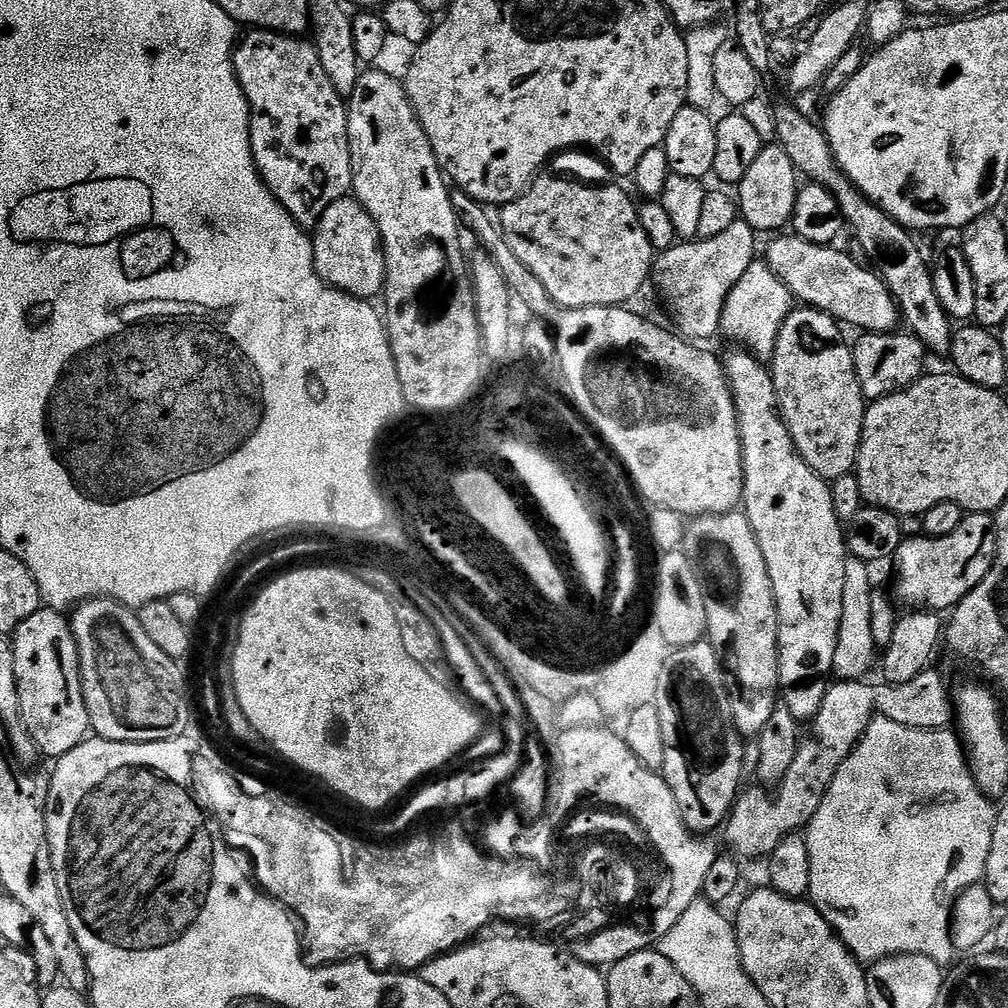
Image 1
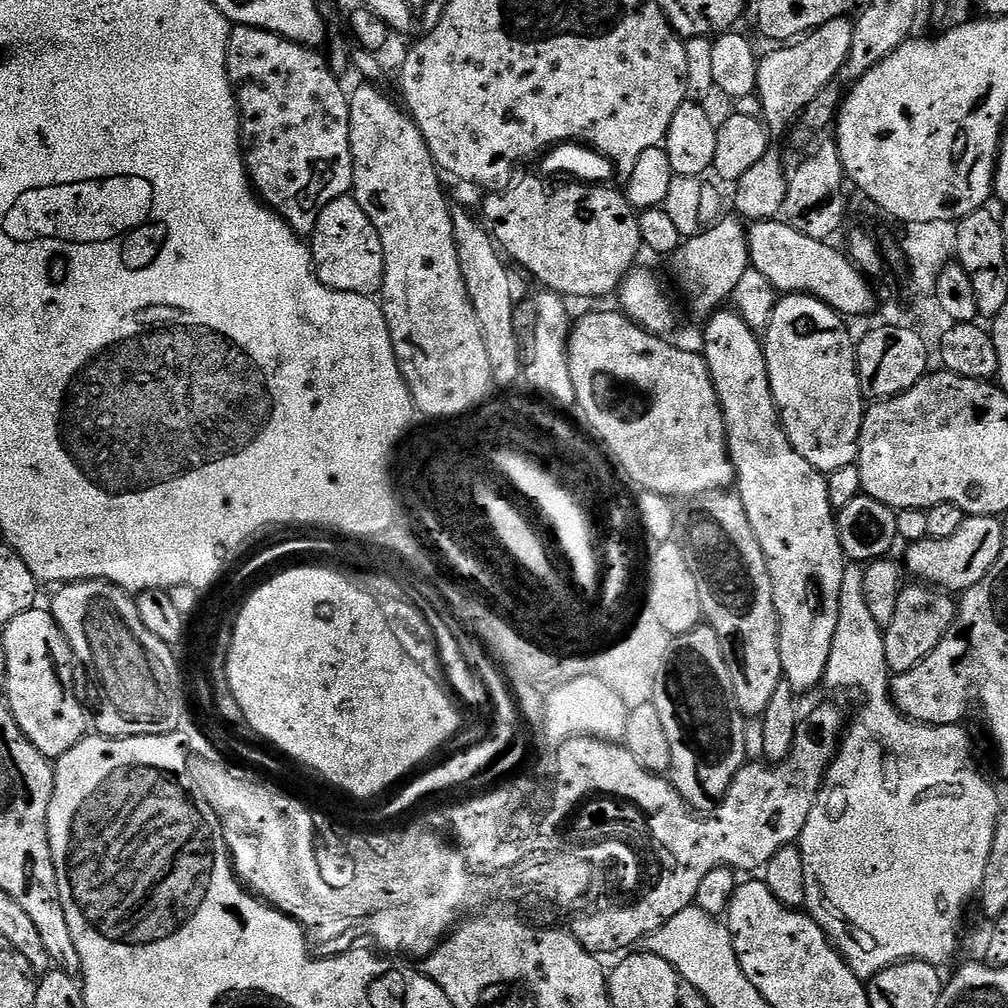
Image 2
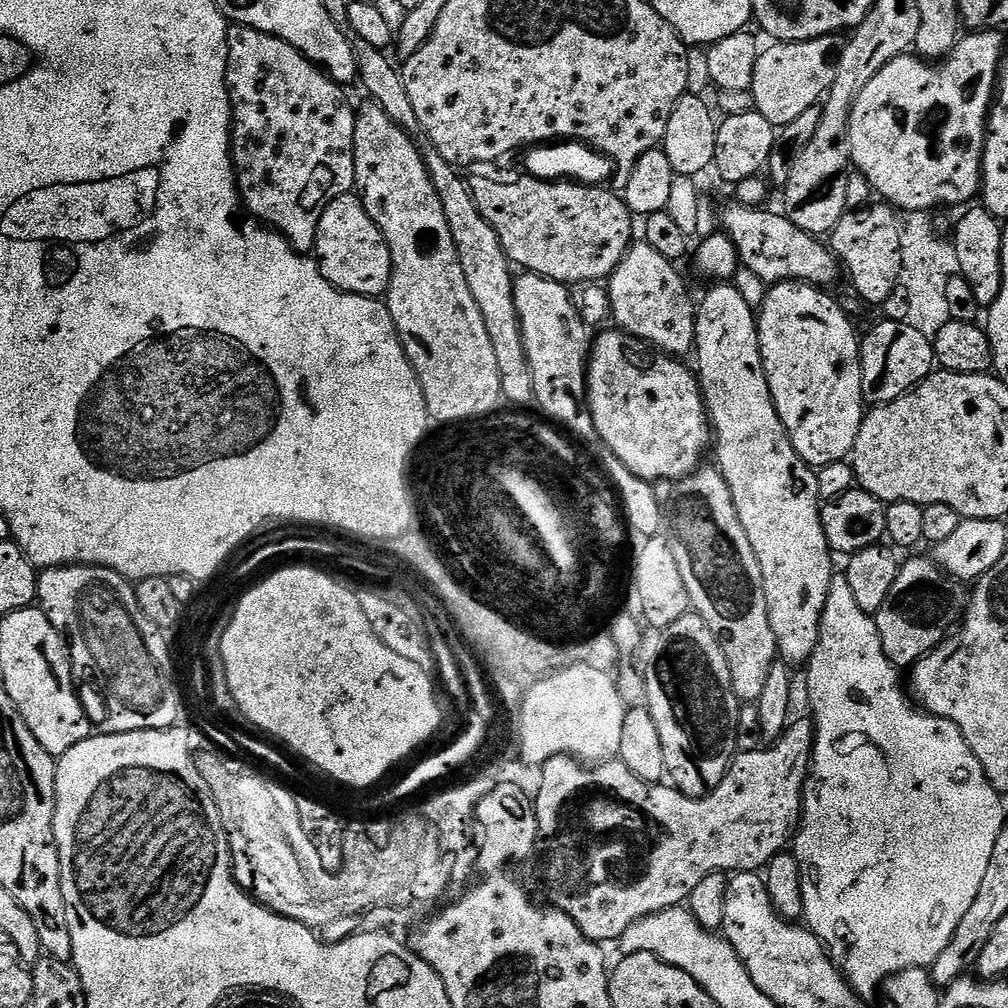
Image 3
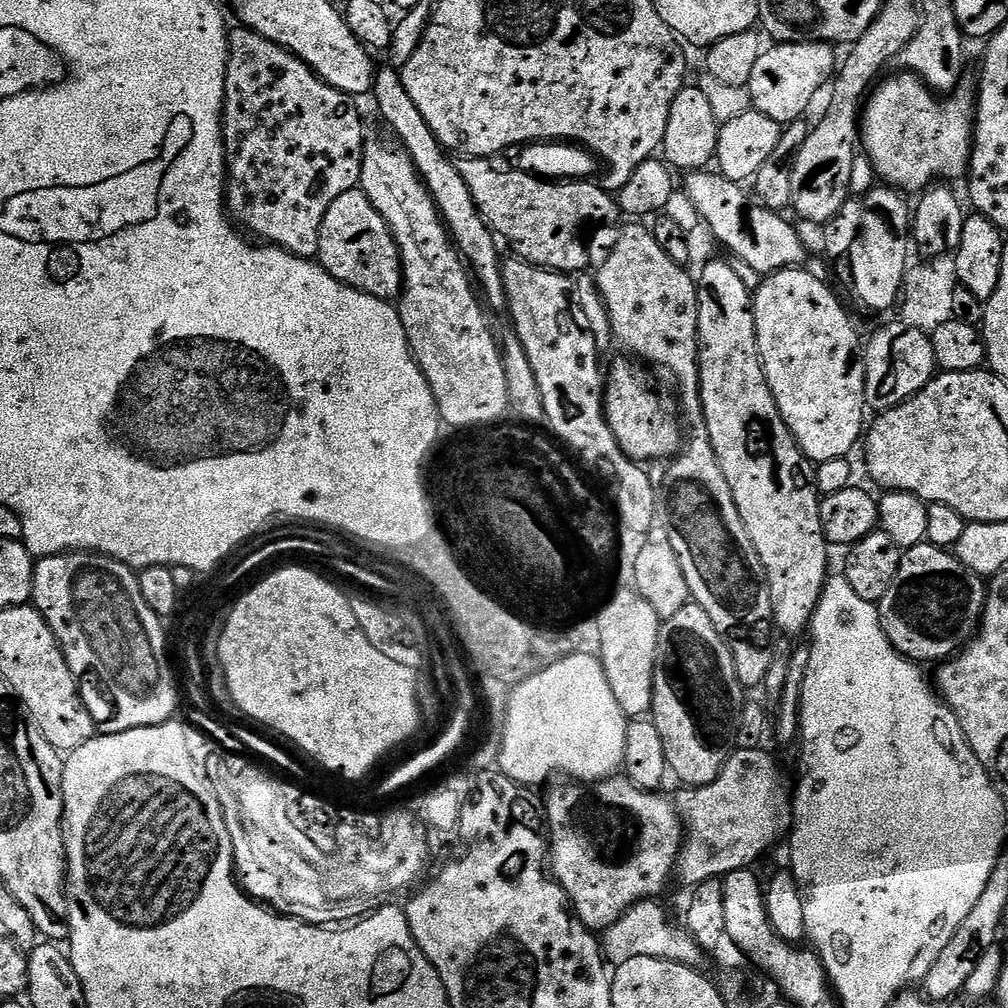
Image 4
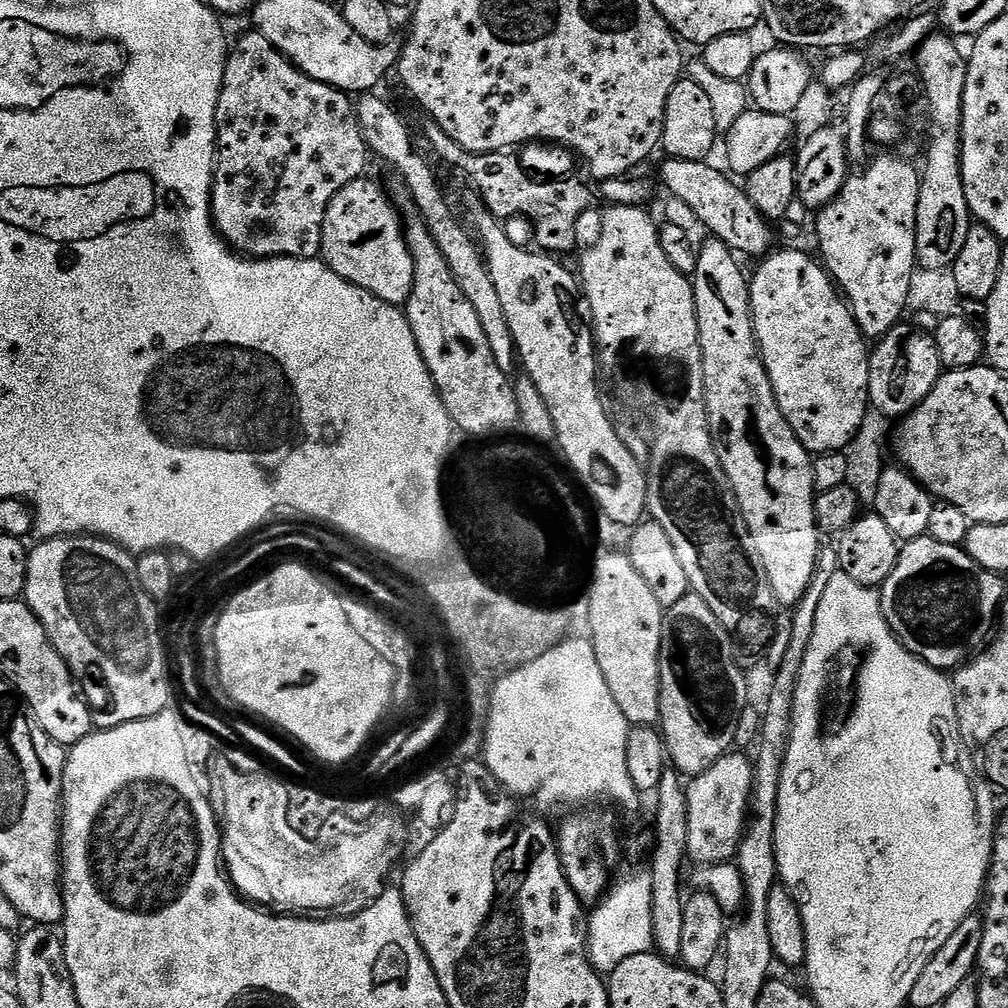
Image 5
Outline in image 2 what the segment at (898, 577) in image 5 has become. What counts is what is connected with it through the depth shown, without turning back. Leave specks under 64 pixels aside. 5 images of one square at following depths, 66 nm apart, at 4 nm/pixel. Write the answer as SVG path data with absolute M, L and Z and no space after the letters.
M913 583L913 588L905 587L898 598L898 607L894 609L894 618L890 618L887 628L883 629L884 649L889 673L905 672L910 670L950 630L956 620L957 601L949 593L936 586L925 586L923 583Z

